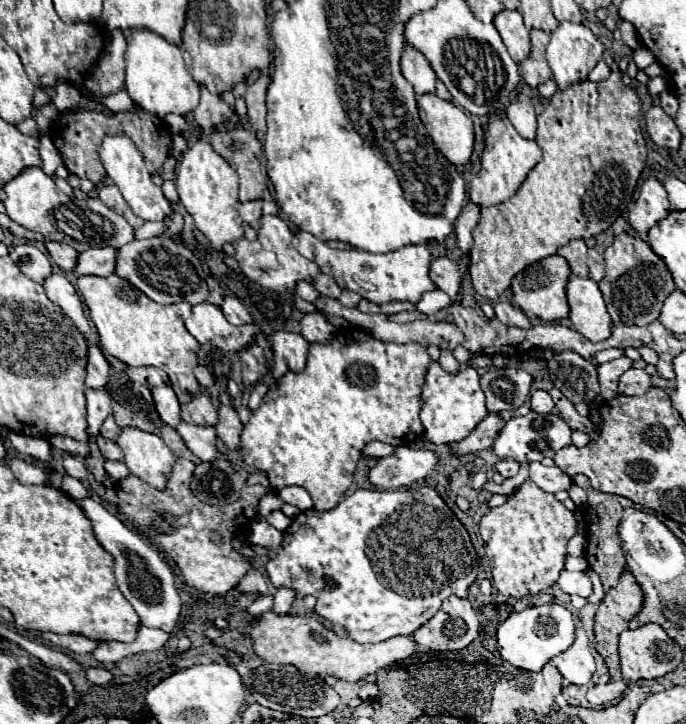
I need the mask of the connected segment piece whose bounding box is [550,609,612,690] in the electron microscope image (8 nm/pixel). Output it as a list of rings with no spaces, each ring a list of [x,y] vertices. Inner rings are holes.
[[[582,609],[578,612],[578,617],[581,620],[582,628],[584,630],[582,630],[582,628],[578,628],[578,630],[576,630],[576,640],[574,640],[574,644],[572,644],[572,646],[570,646],[568,650],[564,650],[564,652],[562,652],[560,656],[554,656],[554,658],[552,658],[550,662],[552,662],[552,664],[554,664],[554,666],[556,666],[558,670],[560,670],[562,678],[564,678],[566,682],[570,682],[570,684],[576,684],[576,686],[586,686],[588,687],[589,690],[590,688],[592,688],[592,686],[604,685],[608,683],[607,681],[605,682],[603,681],[602,684],[599,681],[600,677],[608,675],[608,677],[612,678],[612,676],[610,676],[610,671],[608,670],[608,667],[604,662],[604,658],[602,658],[602,656],[600,656],[598,652],[597,654],[590,654],[590,645],[594,648],[594,642],[595,642],[594,622],[592,622],[592,638],[590,638],[590,636],[588,636],[588,632],[586,632],[586,628],[584,628],[584,622],[582,622],[582,616],[580,616],[580,612],[582,612]]]

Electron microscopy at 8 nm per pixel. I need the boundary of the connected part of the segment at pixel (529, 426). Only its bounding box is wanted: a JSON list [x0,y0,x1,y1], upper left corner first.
[494,412,572,462]

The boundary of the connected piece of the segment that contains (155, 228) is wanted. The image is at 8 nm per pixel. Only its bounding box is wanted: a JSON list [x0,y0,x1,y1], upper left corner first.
[136,216,172,240]

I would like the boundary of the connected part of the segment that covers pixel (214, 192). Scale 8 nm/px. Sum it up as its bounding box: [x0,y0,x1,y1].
[176,140,244,250]

